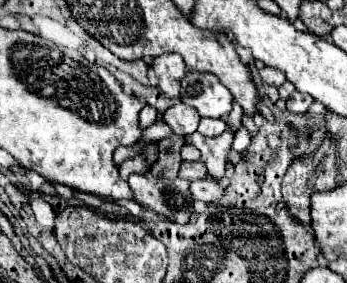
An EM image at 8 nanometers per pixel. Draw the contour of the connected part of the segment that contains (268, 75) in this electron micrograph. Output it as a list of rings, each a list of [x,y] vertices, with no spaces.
[[[268,66],[260,70],[260,76],[262,76],[262,80],[264,80],[266,84],[270,84],[270,86],[282,86],[282,84],[286,82],[286,74],[282,74],[280,70],[268,68]]]

